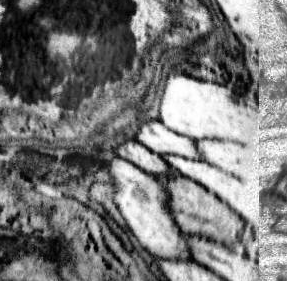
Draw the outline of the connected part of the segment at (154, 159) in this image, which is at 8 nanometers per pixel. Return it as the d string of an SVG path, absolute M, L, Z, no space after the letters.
M125 141L115 149L115 155L119 155L121 159L131 161L133 165L137 165L139 169L143 169L145 173L151 175L169 175L171 171L165 167L165 163L161 163L161 157L153 151L149 151L145 145L137 143L137 141Z

